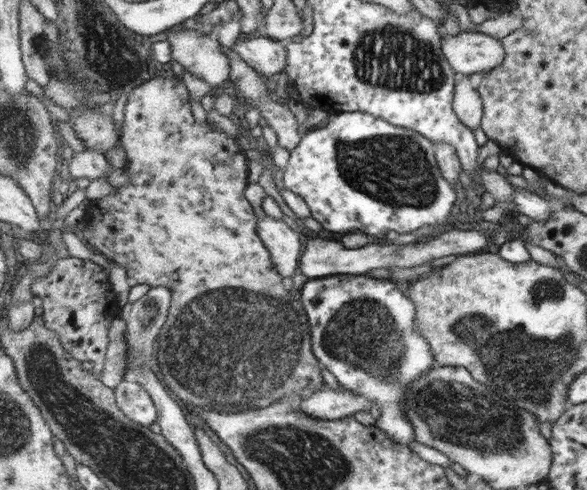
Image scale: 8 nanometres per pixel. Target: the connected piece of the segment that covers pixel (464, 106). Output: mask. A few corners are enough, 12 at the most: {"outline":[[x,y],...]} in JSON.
{"outline":[[463,76],[454,88],[454,112],[472,131],[483,117],[479,92]]}

